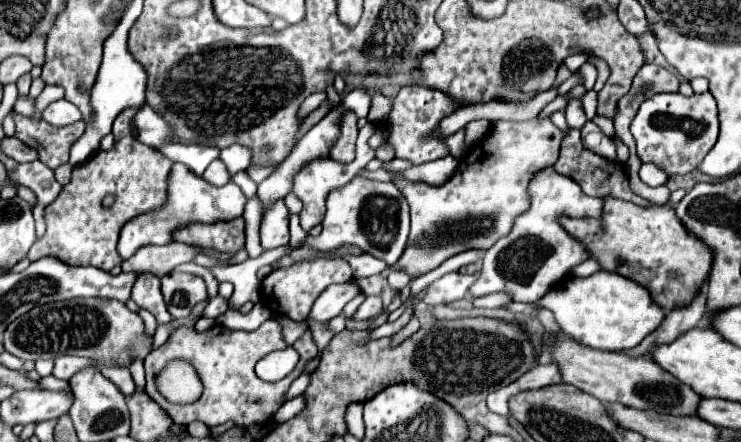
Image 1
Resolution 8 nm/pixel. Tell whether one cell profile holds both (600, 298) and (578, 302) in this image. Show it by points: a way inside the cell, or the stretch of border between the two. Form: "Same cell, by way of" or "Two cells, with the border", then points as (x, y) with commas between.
Same cell, by way of (590, 303)

